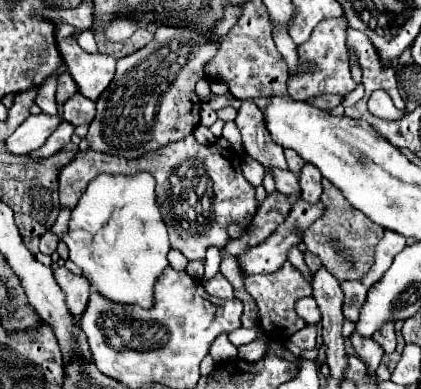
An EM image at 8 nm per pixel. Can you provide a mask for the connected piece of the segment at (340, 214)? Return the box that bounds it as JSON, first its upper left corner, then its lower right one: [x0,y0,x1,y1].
[304,179,384,281]

